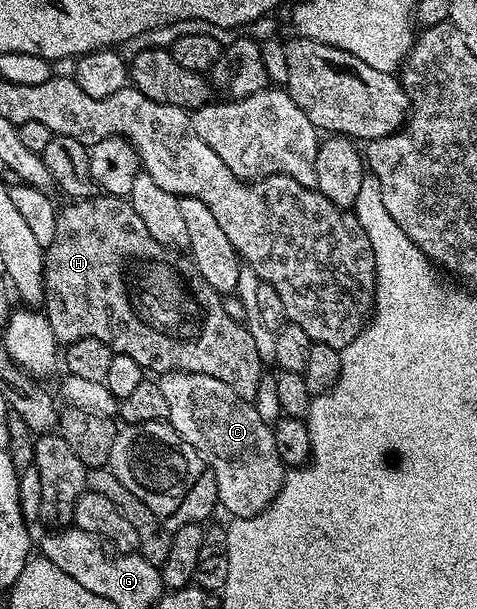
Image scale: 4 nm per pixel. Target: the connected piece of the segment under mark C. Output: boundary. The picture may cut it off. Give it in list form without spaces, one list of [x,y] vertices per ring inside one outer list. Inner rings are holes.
[[[163,373],[160,374],[159,384],[167,399],[169,424],[187,443],[191,443],[191,447],[201,452],[206,463],[213,468],[220,508],[233,513],[229,515],[234,518],[254,517],[256,513],[264,511],[273,502],[275,495],[279,495],[287,467],[279,459],[279,451],[275,451],[271,426],[259,419],[254,402],[245,401],[235,390],[227,387],[227,383],[202,373]]]

